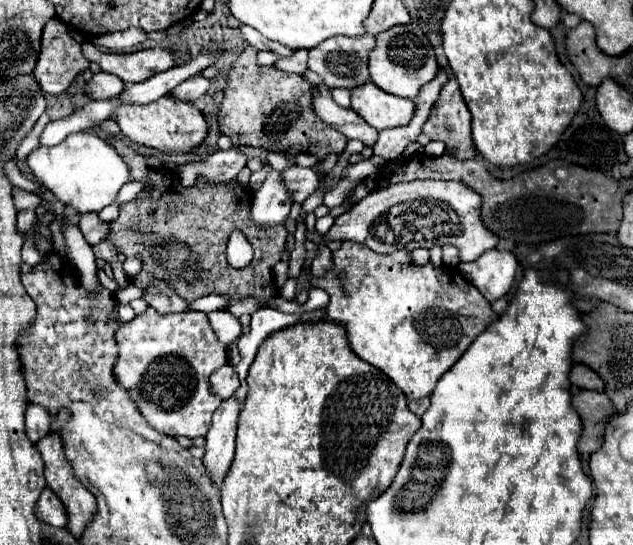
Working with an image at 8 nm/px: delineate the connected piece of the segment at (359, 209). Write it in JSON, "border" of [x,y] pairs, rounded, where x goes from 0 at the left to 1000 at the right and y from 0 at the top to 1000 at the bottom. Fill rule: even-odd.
{"border":[[[656,330],[630,334],[608,345],[596,345],[564,371],[551,389],[539,393],[523,426],[510,437],[523,440],[558,440],[583,451],[589,462],[618,466],[627,459],[684,455],[684,448],[716,448],[725,455],[731,481],[747,481],[769,459],[782,455],[788,433],[763,418],[757,396],[760,360],[725,334],[703,330]]]}

